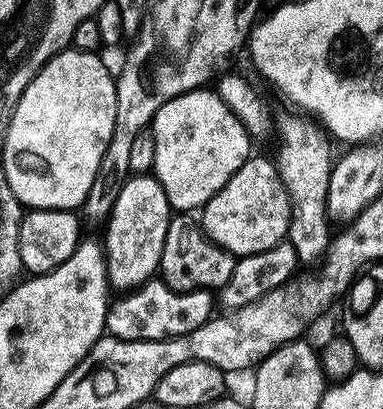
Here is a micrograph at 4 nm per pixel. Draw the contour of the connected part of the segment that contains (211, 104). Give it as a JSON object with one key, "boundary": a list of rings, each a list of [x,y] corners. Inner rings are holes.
{"boundary":[[[199,89],[172,97],[172,101],[160,105],[152,130],[156,147],[152,174],[160,181],[171,208],[178,213],[201,209],[228,185],[232,173],[252,154],[250,134],[214,89]]]}

